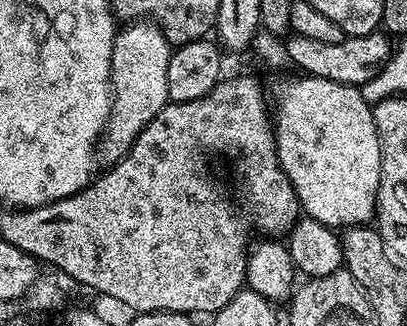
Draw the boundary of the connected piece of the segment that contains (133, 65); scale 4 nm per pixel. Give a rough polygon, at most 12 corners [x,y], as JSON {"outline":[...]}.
{"outline":[[138,19],[117,30],[114,94],[97,142],[113,163],[170,101],[172,46]]}

